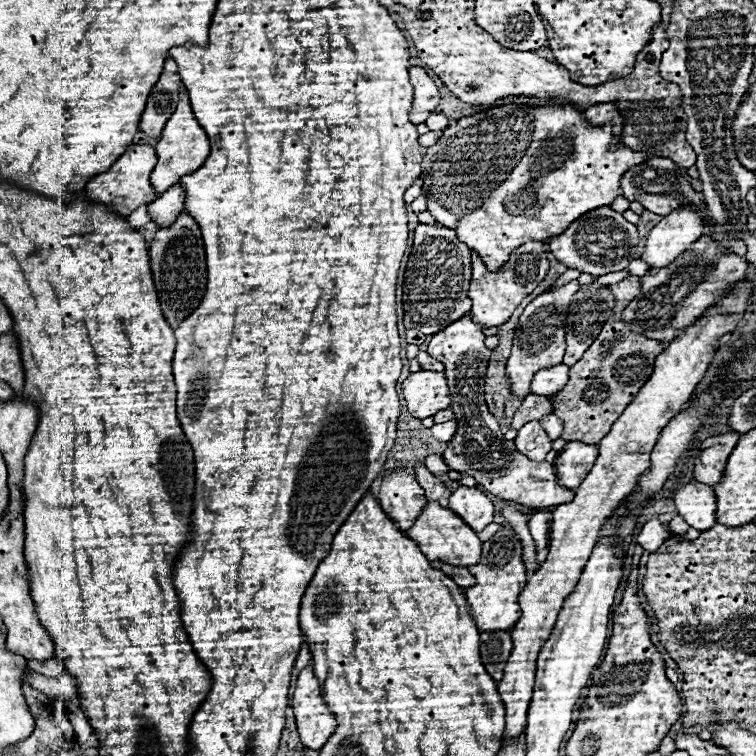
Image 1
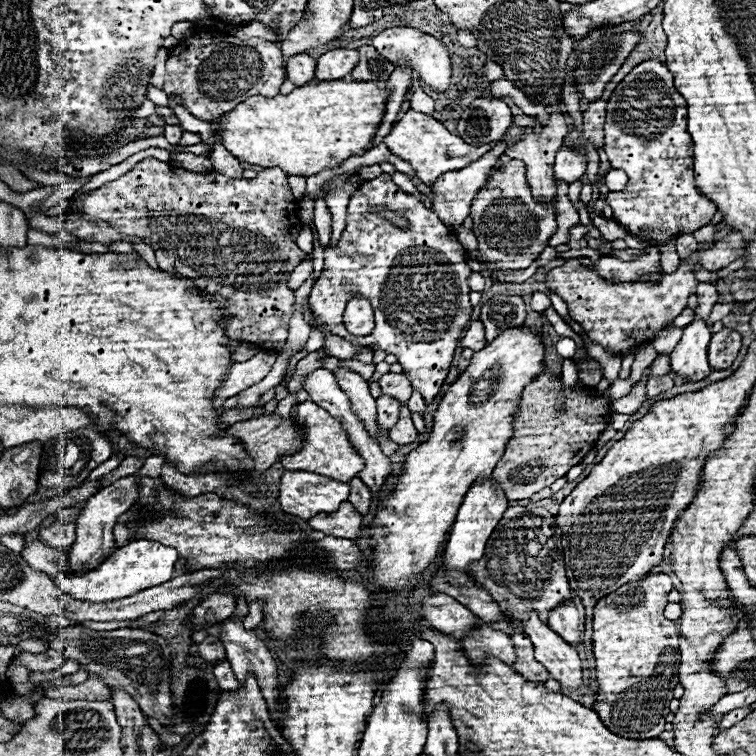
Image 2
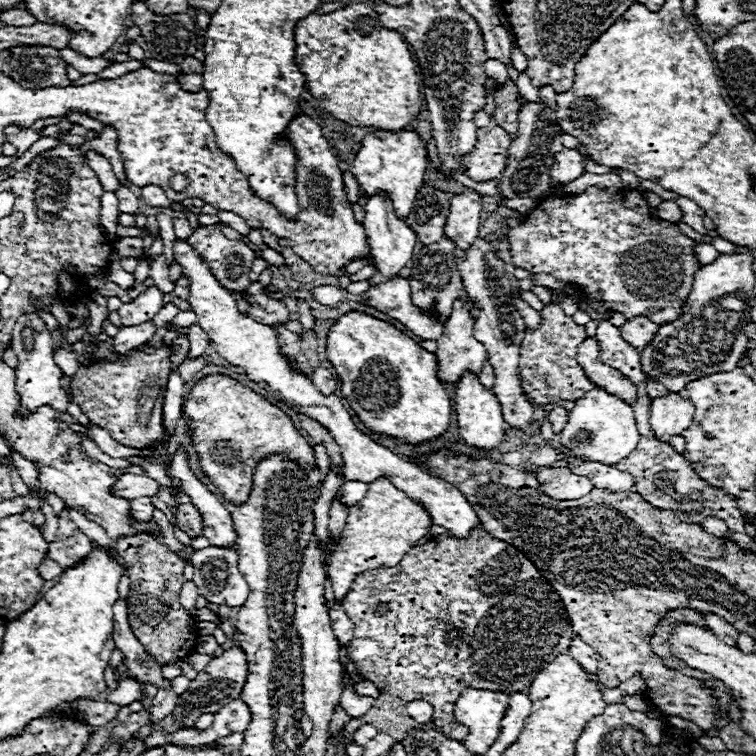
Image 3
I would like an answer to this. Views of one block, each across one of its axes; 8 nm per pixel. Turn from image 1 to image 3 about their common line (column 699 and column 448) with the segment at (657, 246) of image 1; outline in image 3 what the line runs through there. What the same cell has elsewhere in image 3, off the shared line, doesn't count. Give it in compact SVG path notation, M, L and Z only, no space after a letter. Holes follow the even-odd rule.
M470 190L464 194L456 194L450 202L444 236L456 242L456 248L468 250L468 246L472 246L472 242L478 238L480 214L482 214L482 198L478 192Z

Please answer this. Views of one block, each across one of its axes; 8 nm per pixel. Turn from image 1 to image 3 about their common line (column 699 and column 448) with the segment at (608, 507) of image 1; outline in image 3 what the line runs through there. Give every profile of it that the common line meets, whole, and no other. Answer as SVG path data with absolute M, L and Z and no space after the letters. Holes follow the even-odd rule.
M454 302L454 308L452 308L452 314L450 318L444 322L444 334L436 340L438 342L438 350L434 352L436 354L436 360L438 360L438 376L444 384L456 384L464 372L472 370L474 374L482 374L482 366L486 362L486 348L484 344L480 344L476 338L474 338L474 318L470 316L470 310L464 302Z

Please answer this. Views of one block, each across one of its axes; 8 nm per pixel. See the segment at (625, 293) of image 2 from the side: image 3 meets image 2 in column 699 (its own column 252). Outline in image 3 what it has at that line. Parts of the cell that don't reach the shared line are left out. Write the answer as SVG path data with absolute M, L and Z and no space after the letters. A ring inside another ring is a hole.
M200 226L186 242L198 250L226 290L244 292L252 284L248 274L256 254L248 244L228 240L216 226Z

